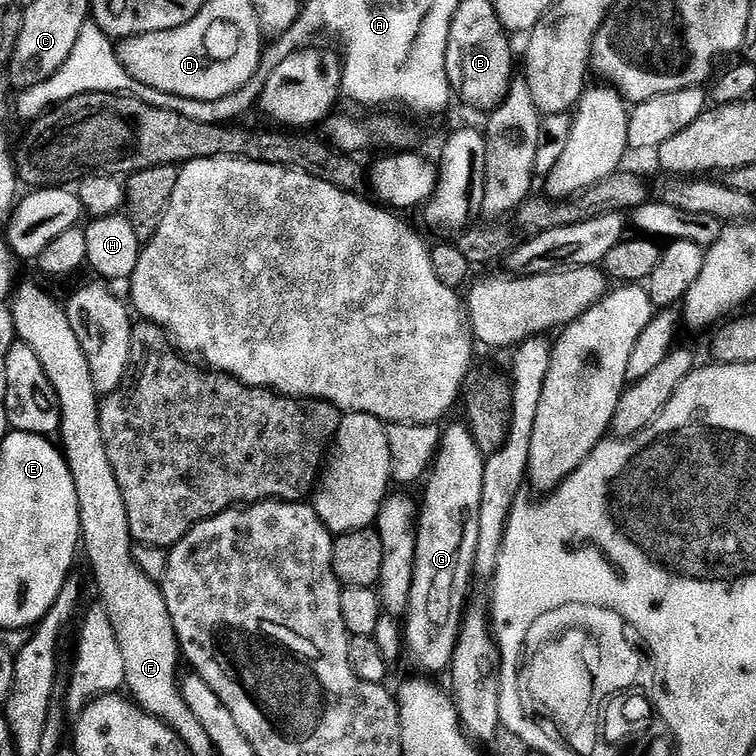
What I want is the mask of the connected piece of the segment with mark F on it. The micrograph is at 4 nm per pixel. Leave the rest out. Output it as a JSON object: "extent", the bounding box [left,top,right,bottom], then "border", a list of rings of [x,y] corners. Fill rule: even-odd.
{"extent":[66,440,197,730],"border":[[[74,440],[70,447],[66,449],[66,456],[71,463],[80,494],[80,507],[82,509],[82,536],[86,541],[86,550],[88,546],[88,556],[92,559],[92,572],[96,575],[96,588],[100,591],[101,598],[104,599],[101,600],[103,607],[108,609],[108,617],[112,623],[112,629],[116,631],[116,641],[122,650],[122,658],[124,659],[124,684],[126,685],[126,688],[129,688],[129,690],[133,692],[133,694],[131,693],[133,697],[140,697],[138,704],[145,713],[155,716],[157,720],[167,724],[168,727],[173,730],[181,730],[180,728],[195,729],[197,727],[196,719],[193,718],[188,711],[188,707],[186,706],[186,702],[184,701],[184,697],[182,695],[182,684],[178,679],[178,676],[176,680],[176,667],[178,667],[179,664],[182,664],[182,651],[175,634],[176,627],[172,625],[170,610],[166,604],[166,598],[164,596],[156,596],[156,591],[160,589],[159,583],[154,588],[152,588],[152,585],[157,582],[156,580],[152,581],[150,584],[144,584],[144,578],[148,575],[148,572],[146,571],[142,576],[140,576],[140,573],[142,573],[145,569],[142,568],[140,571],[136,572],[136,570],[140,567],[137,557],[134,556],[128,560],[129,554],[134,552],[134,541],[132,539],[132,531],[130,530],[130,522],[128,521],[128,504],[124,500],[124,492],[120,489],[120,480],[116,476],[115,467],[110,466],[109,461],[108,464],[104,461],[104,454],[106,456],[106,444],[92,444],[92,442],[82,442],[82,440]]]}

